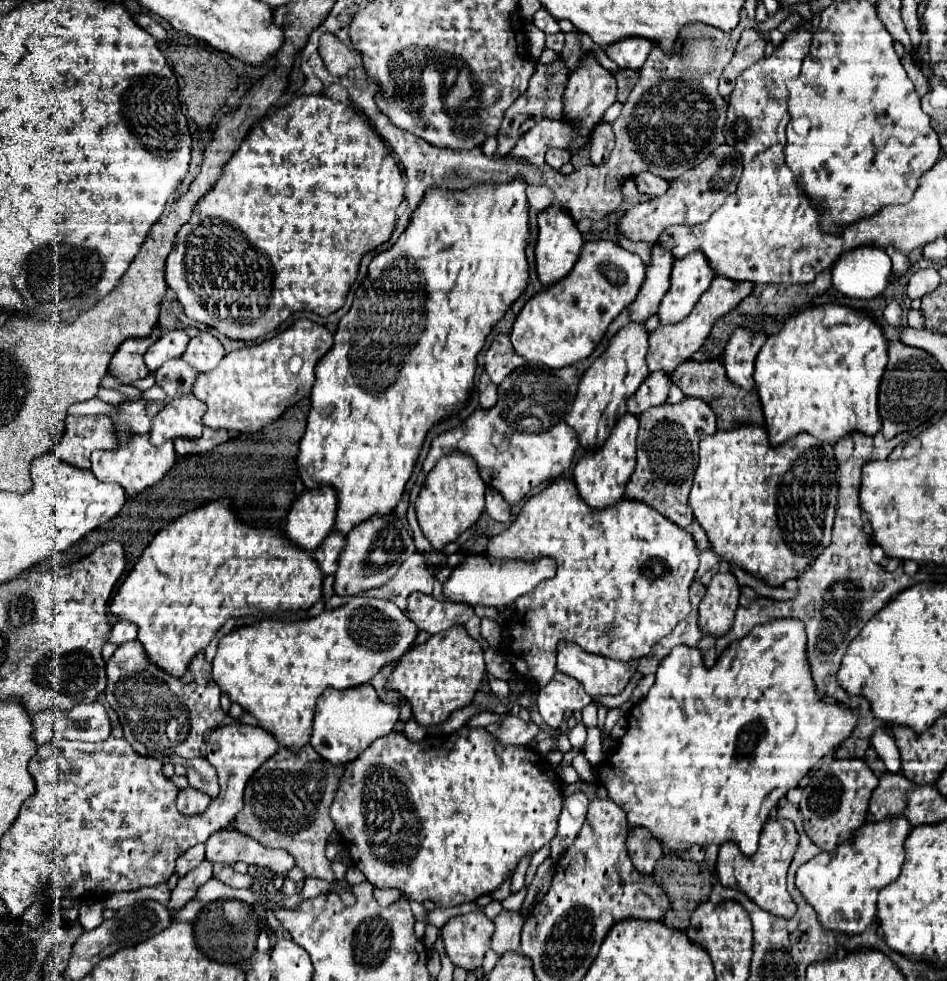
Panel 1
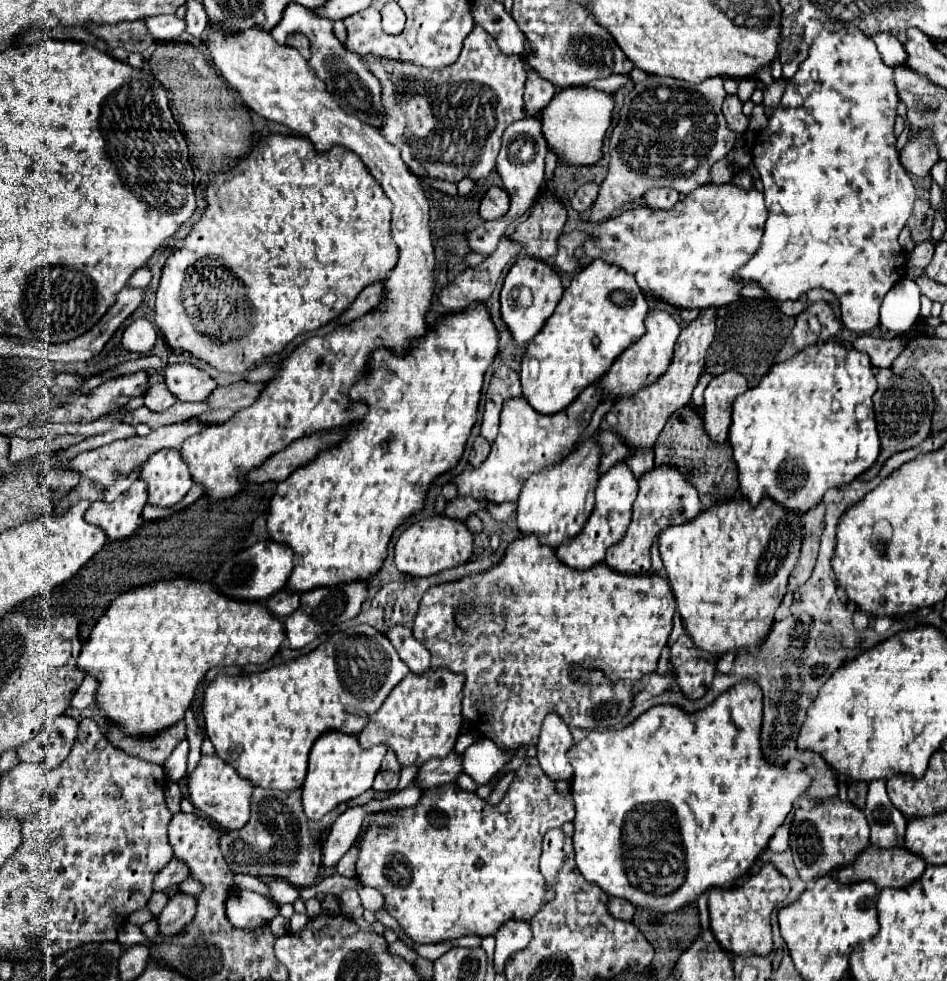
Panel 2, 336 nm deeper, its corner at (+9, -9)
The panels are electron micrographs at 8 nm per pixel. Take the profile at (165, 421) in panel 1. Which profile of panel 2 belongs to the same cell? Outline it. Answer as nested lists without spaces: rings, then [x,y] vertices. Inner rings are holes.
[[[160,450],[152,454],[142,464],[140,478],[146,482],[148,502],[158,508],[178,504],[192,488],[190,470],[182,462],[178,450]]]

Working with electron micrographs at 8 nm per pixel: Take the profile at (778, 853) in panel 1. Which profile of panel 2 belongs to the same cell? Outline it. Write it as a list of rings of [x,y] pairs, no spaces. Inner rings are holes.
[[[764,864],[758,876],[750,876],[744,886],[708,892],[710,908],[710,930],[722,950],[736,956],[768,956],[772,952],[772,930],[770,914],[786,900],[790,892],[790,882],[772,864]]]

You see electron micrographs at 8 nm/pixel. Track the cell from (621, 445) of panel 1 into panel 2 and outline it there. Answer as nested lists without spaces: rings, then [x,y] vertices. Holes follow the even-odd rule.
[[[618,462],[616,466],[612,466],[612,470],[602,474],[596,486],[596,504],[588,518],[588,524],[572,542],[562,544],[556,550],[558,560],[576,570],[590,570],[592,566],[602,564],[608,546],[614,546],[626,534],[630,516],[632,516],[632,504],[636,500],[636,492],[638,492],[638,480],[634,478],[632,470],[624,462]]]

